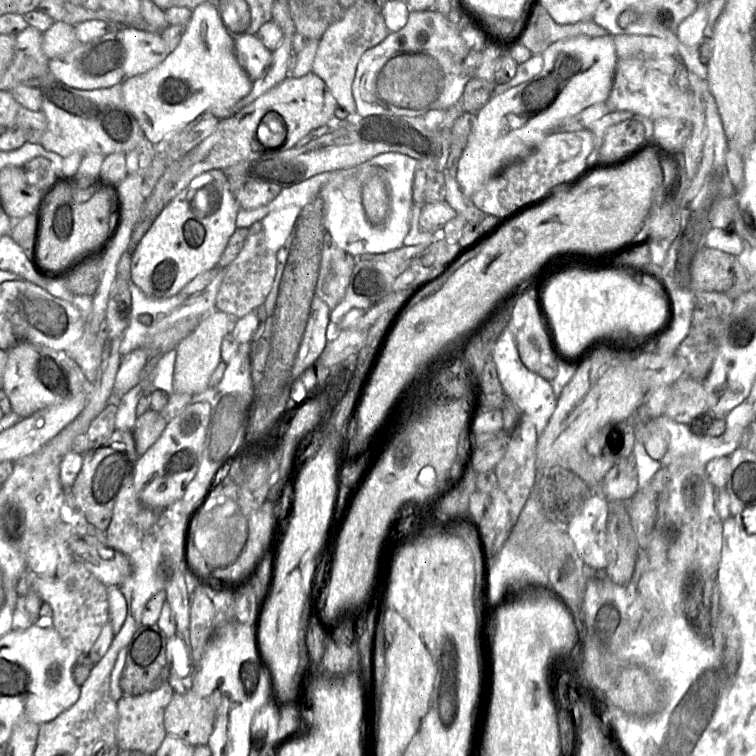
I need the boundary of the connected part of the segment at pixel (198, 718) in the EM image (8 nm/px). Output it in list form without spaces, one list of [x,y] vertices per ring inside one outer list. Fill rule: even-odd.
[[[189,690],[185,694],[174,692],[164,713],[166,733],[180,738],[194,747],[206,745],[213,732],[215,714],[216,707],[210,699],[200,697],[193,690]]]

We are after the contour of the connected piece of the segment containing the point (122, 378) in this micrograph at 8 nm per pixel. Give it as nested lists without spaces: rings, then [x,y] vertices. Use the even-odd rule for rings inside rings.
[[[138,348],[121,358],[113,387],[113,395],[120,400],[139,382],[141,373],[150,358],[149,352]]]

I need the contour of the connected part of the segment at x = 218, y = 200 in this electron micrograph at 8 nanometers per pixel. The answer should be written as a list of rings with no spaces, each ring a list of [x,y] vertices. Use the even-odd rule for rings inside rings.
[[[210,170],[196,176],[162,209],[134,249],[131,282],[152,298],[168,298],[180,293],[197,275],[217,266],[236,230],[239,210],[223,170]]]

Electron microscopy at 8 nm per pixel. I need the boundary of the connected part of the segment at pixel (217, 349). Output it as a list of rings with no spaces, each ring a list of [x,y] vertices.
[[[216,310],[203,316],[197,327],[176,347],[173,390],[175,394],[197,395],[208,388],[211,374],[220,363],[221,345],[225,336],[231,332],[240,318]]]

